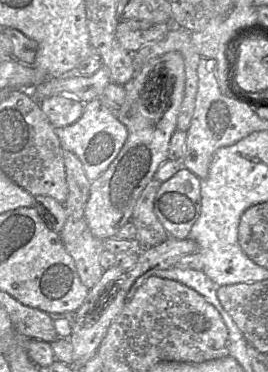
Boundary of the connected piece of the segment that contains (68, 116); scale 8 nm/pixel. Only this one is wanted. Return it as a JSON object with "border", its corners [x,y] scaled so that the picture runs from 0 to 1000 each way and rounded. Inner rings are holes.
{"border":[[[243,253],[205,255],[153,272],[149,290],[205,347],[280,331],[306,309],[313,277]]]}

